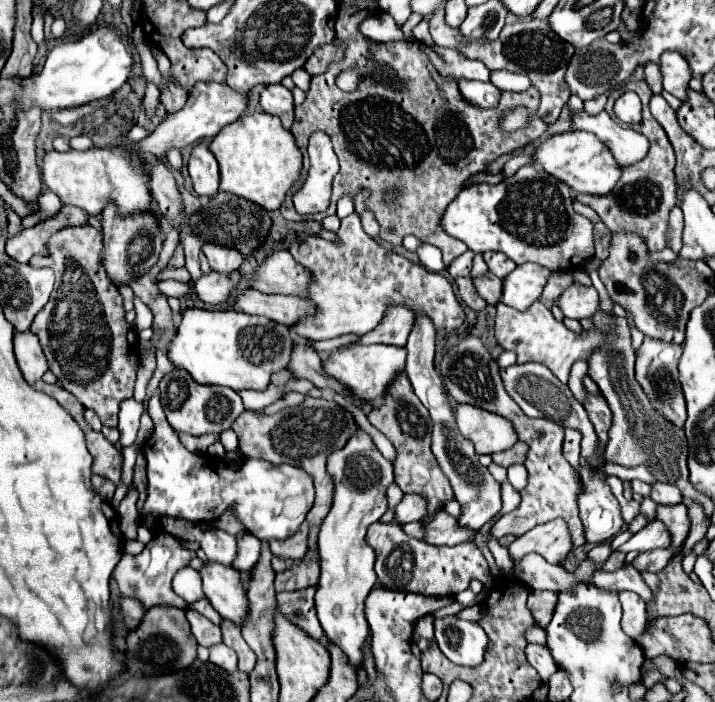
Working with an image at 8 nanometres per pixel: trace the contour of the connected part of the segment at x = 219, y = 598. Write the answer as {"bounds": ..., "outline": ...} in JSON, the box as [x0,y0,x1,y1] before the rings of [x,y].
{"bounds":[199,562,247,624],"outline":[[[205,562],[199,568],[203,590],[213,608],[227,620],[237,624],[245,622],[247,616],[247,596],[241,586],[241,574],[233,566]]]}

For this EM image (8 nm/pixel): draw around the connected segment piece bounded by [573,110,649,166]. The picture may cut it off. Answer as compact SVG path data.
M585 110L575 112L573 130L595 134L611 150L611 154L621 166L643 160L649 150L649 142L645 140L645 136L613 122L607 112L601 112L601 114L587 114Z

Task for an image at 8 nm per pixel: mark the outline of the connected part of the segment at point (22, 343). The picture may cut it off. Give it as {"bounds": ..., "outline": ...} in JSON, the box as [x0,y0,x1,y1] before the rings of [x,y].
{"bounds":[15,332,49,386],"outline":[[[15,332],[15,356],[17,364],[23,372],[23,378],[33,386],[41,376],[49,370],[47,358],[43,356],[43,348],[39,344],[39,338],[33,332]]]}

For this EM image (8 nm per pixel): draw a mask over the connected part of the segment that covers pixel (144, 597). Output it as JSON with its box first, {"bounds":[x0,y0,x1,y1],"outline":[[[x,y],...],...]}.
{"bounds":[113,534,195,608],"outline":[[[157,534],[141,554],[131,556],[131,554],[123,554],[121,562],[117,564],[115,572],[113,572],[113,580],[119,584],[119,590],[123,596],[133,596],[139,598],[143,602],[145,608],[153,608],[159,604],[171,604],[177,608],[189,608],[189,604],[177,596],[171,588],[171,580],[175,576],[175,572],[179,568],[185,568],[191,560],[191,556],[195,556],[195,552],[187,550],[183,546],[181,540],[177,540],[171,534]]]}

